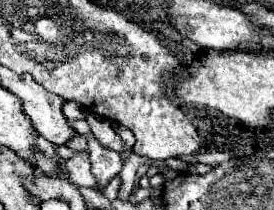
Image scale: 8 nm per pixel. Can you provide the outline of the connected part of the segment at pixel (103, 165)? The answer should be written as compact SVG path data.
M96 138L88 142L88 152L90 152L90 162L92 162L92 174L96 176L98 186L104 188L122 170L122 158L118 152L102 146Z

